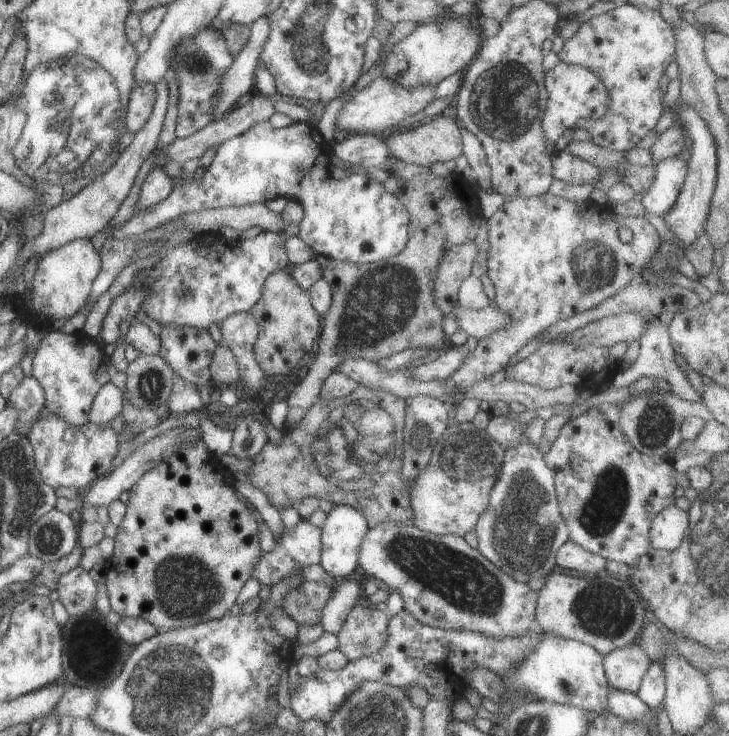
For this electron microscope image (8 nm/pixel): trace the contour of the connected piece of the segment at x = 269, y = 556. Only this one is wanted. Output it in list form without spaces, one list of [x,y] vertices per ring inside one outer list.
[[[300,518],[293,528],[285,528],[282,526],[279,532],[279,540],[274,542],[273,548],[269,552],[261,551],[259,560],[255,562],[253,570],[251,570],[251,578],[257,580],[260,586],[273,587],[281,578],[287,576],[301,577],[301,570],[311,566],[311,564],[318,564],[321,554],[321,529],[309,523],[308,519]]]

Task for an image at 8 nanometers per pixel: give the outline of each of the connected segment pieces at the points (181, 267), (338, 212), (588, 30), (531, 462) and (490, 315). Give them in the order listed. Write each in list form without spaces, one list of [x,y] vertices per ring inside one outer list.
[[[214,230],[209,233],[202,233],[195,235],[192,239],[187,240],[184,243],[174,246],[171,249],[166,250],[161,254],[159,260],[153,265],[152,268],[143,268],[139,272],[133,274],[131,278],[131,287],[140,289],[146,287],[148,295],[145,296],[141,302],[141,306],[138,308],[139,312],[144,312],[147,317],[161,326],[188,326],[194,329],[205,329],[209,328],[210,325],[215,324],[217,327],[220,325],[221,320],[230,314],[239,311],[248,311],[258,298],[261,298],[261,288],[263,288],[263,281],[268,274],[273,271],[288,269],[289,262],[287,254],[285,254],[284,241],[279,238],[279,234],[273,231],[261,231],[255,237],[247,240],[236,239],[235,242],[229,242],[227,246],[227,239],[221,234],[218,234]]]
[[[253,94],[253,96],[247,96],[244,101],[238,103],[238,105],[234,105],[229,111],[229,114],[225,114],[221,120],[211,121],[207,126],[200,128],[198,131],[193,132],[193,134],[189,134],[185,138],[175,138],[170,144],[163,145],[161,148],[161,154],[163,157],[167,158],[167,160],[171,160],[171,162],[177,162],[177,164],[183,164],[187,162],[187,160],[191,160],[192,158],[199,158],[209,146],[215,146],[218,144],[217,148],[215,148],[215,154],[213,154],[213,158],[211,158],[211,162],[209,162],[209,166],[204,169],[204,173],[200,179],[195,179],[194,176],[191,178],[187,178],[187,180],[183,180],[179,186],[172,186],[170,193],[161,200],[155,206],[151,206],[149,210],[141,210],[141,212],[133,212],[131,217],[125,221],[120,226],[116,226],[109,229],[109,234],[107,238],[123,238],[123,236],[133,236],[140,235],[143,231],[152,229],[156,226],[163,226],[167,220],[174,218],[182,213],[198,211],[199,209],[219,209],[220,207],[231,207],[231,206],[243,206],[249,204],[259,204],[265,203],[268,200],[271,200],[276,197],[285,197],[286,199],[295,199],[301,204],[303,207],[303,218],[298,222],[299,230],[297,231],[296,236],[301,238],[313,252],[315,255],[321,254],[321,256],[325,256],[328,259],[332,259],[333,261],[339,261],[342,263],[355,263],[358,265],[362,264],[371,264],[373,262],[379,262],[380,260],[385,260],[386,258],[391,258],[391,256],[399,254],[401,250],[405,248],[407,239],[408,239],[408,227],[410,215],[406,210],[406,207],[401,204],[399,198],[394,194],[386,192],[383,188],[383,184],[381,182],[373,182],[371,178],[369,178],[369,174],[367,172],[351,172],[349,176],[343,177],[341,179],[333,179],[329,174],[329,166],[330,166],[330,156],[331,151],[325,140],[318,134],[317,130],[313,126],[308,126],[305,121],[292,122],[288,126],[282,128],[273,128],[271,124],[268,122],[269,116],[274,113],[275,108],[273,108],[273,103],[275,101],[275,97],[266,97],[264,95]]]
[[[618,2],[615,8],[578,24],[573,36],[564,40],[557,57],[559,62],[583,66],[597,76],[605,86],[607,98],[609,98],[609,106],[605,114],[595,119],[579,118],[573,126],[584,130],[589,136],[589,142],[609,151],[624,153],[629,148],[635,147],[635,144],[655,126],[662,112],[658,81],[665,72],[665,68],[676,60],[673,30],[663,21],[658,11]]]
[[[519,442],[517,446],[504,450],[497,480],[490,490],[487,506],[479,515],[474,530],[479,554],[515,582],[526,583],[531,578],[545,577],[556,569],[555,555],[559,546],[568,541],[568,530],[557,506],[552,472],[544,463],[542,454],[537,451],[537,446]]]
[[[454,306],[450,310],[455,316],[457,328],[465,334],[479,339],[489,336],[495,330],[505,330],[509,324],[509,316],[503,314],[497,306],[483,308],[483,310],[465,310],[462,306]]]

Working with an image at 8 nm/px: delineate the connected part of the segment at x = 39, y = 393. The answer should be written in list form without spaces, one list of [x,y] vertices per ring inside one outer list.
[[[23,377],[21,382],[9,391],[5,403],[13,406],[17,412],[15,430],[19,436],[25,437],[31,424],[37,420],[39,412],[44,408],[43,389],[33,377]]]

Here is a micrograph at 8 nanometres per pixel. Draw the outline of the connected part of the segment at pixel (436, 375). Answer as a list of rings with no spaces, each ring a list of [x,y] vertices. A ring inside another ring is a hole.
[[[469,349],[459,351],[457,354],[445,351],[441,354],[441,357],[409,369],[409,374],[411,374],[415,380],[419,380],[419,382],[433,379],[442,381],[447,378],[451,372],[461,366],[461,362],[463,362],[463,358],[465,358],[468,352]]]

